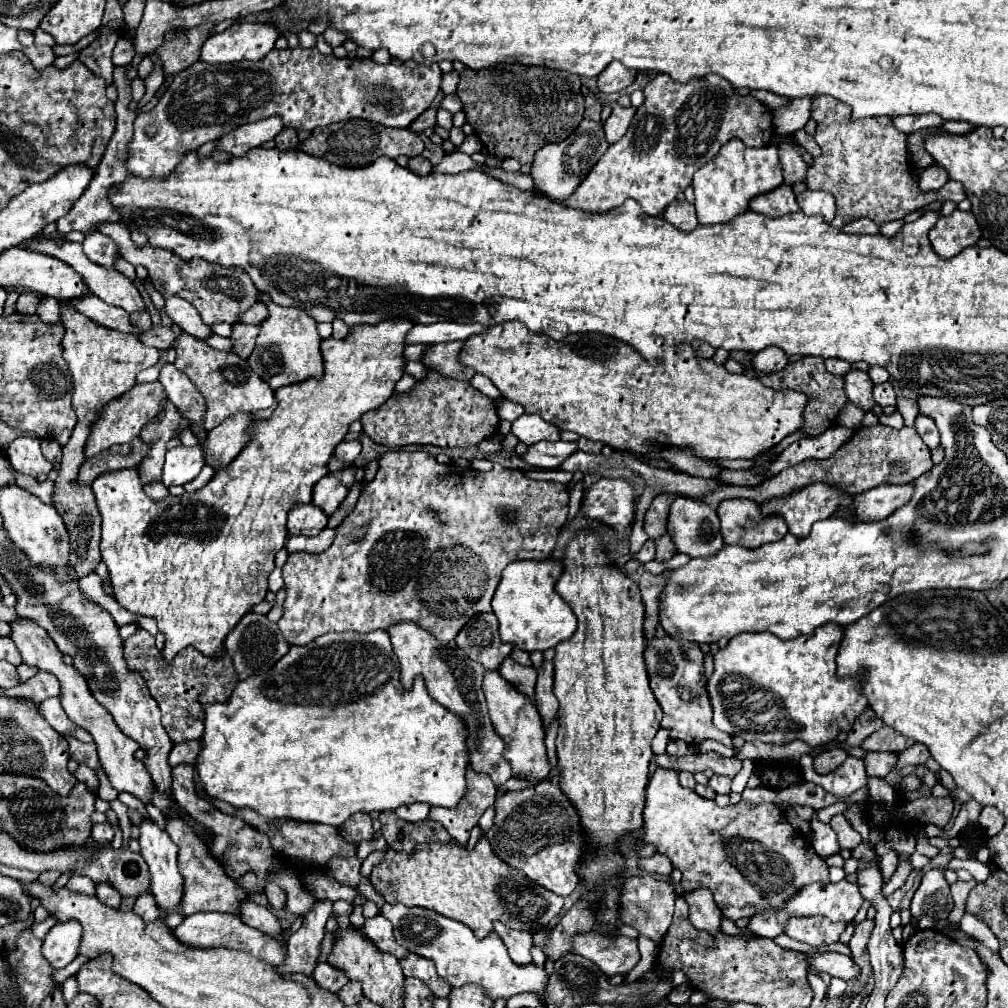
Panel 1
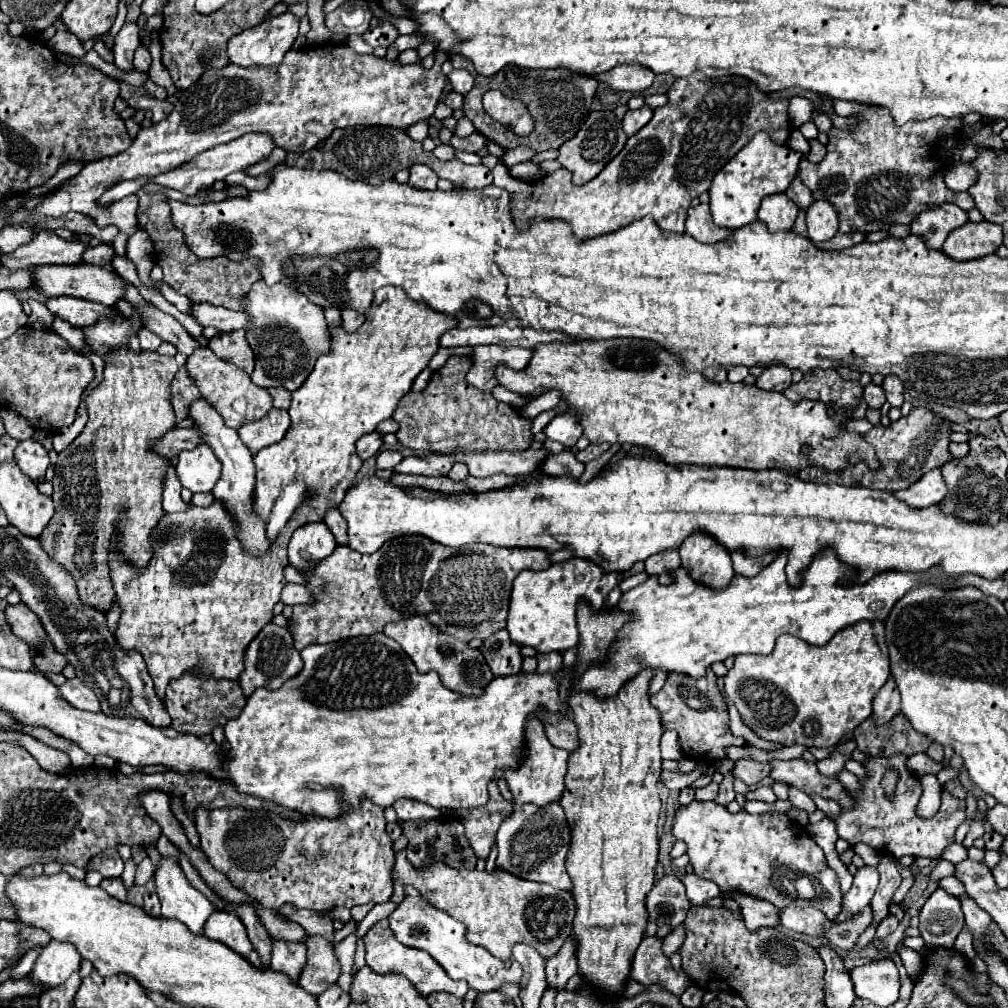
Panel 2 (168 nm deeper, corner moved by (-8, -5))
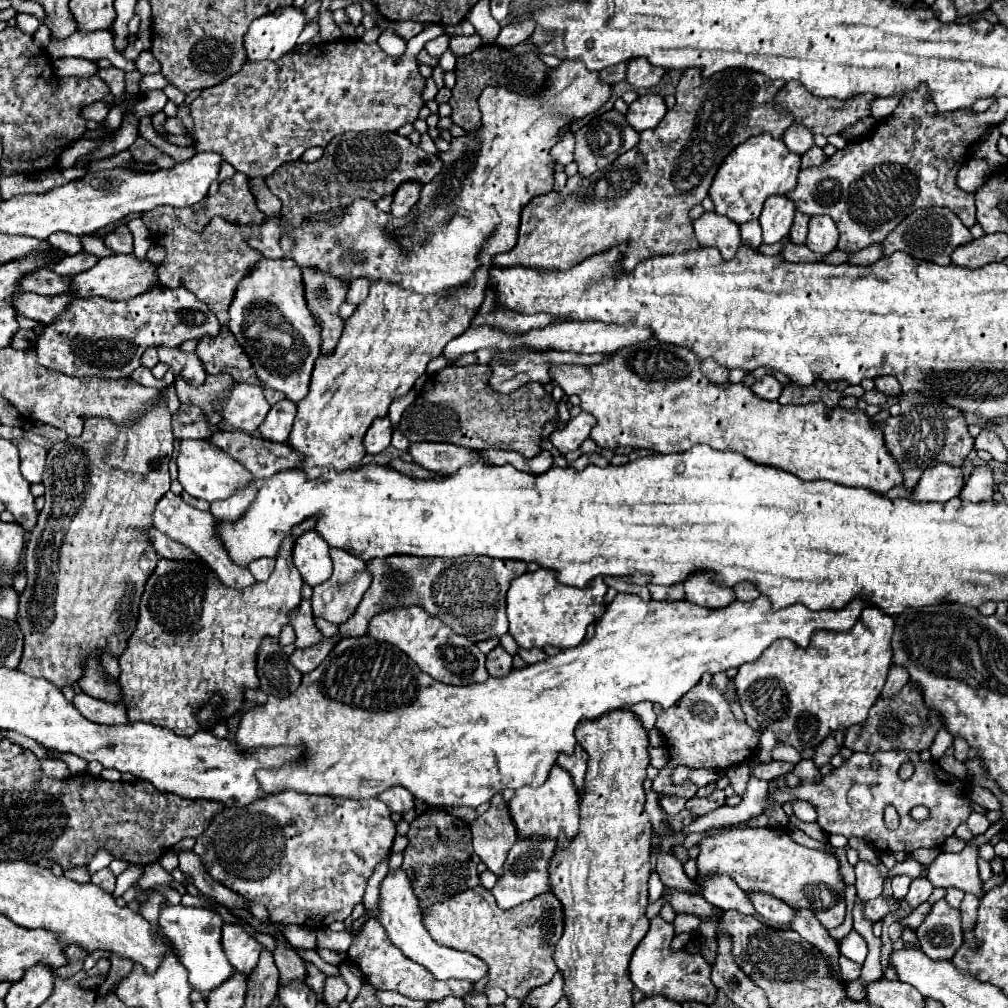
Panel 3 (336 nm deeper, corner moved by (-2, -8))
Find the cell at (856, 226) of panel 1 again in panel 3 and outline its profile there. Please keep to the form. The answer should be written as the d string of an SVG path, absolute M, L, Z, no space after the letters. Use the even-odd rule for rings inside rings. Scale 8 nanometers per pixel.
M788 242L784 246L782 256L788 262L820 262L820 260L824 260L824 254L816 254L816 252L808 250L806 244L794 244L794 242Z

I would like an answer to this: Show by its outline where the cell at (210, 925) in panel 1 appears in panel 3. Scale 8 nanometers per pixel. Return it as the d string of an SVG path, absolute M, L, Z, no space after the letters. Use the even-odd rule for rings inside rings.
M224 924L222 944L224 954L228 954L228 962L234 966L236 972L250 974L254 970L262 944L248 936L238 924Z

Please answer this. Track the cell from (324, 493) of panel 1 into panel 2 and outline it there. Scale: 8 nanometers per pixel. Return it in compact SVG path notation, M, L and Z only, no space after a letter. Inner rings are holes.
M338 509L330 511L330 515L326 515L324 523L326 523L326 525L328 525L328 529L332 531L332 535L334 535L334 539L336 539L336 543L338 543L338 545L348 545L346 521L342 519L342 515L340 515L340 511L338 511Z

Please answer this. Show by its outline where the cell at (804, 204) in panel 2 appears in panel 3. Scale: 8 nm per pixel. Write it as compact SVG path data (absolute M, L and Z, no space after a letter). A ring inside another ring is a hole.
M796 212L794 214L794 224L792 224L792 230L790 230L790 240L796 242L796 244L802 244L806 240L806 234L808 234L808 216L806 214L800 214Z

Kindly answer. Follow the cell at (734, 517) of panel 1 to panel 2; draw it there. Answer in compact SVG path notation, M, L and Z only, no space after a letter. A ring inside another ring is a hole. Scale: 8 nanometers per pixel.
M732 553L732 563L734 563L734 571L738 575L744 575L744 577L754 577L758 575L764 567L768 567L768 563L772 563L776 557L776 553L766 553L762 555L760 559L752 559L752 557L744 557L740 553Z

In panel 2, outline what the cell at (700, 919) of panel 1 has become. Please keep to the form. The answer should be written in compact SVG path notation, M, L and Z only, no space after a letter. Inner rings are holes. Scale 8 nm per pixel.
M686 873L680 881L684 883L686 895L688 895L692 905L704 905L708 899L720 895L720 889L718 889L716 883L710 883L708 879L702 879L698 875L688 875Z

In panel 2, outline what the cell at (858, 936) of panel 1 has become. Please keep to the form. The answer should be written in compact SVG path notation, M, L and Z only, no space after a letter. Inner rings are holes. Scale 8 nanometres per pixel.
M888 915L880 925L878 925L878 931L876 931L876 937L884 939L886 935L890 935L894 929L898 927L898 919L894 915Z

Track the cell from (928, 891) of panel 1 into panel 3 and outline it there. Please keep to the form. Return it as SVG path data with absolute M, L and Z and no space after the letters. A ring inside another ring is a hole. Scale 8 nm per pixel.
M938 900L916 928L918 944L932 960L950 960L962 944L960 910Z

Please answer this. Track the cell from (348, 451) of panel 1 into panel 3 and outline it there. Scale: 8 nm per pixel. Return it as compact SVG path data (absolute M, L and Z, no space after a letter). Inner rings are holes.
M378 418L368 428L368 434L364 436L364 450L366 450L366 454L374 456L374 454L382 452L390 444L390 438L392 438L392 428L390 428L388 418Z

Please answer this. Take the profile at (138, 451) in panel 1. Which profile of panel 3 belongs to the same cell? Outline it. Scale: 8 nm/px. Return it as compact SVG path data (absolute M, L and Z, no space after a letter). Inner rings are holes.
M220 430L206 440L212 440L212 444L216 444L220 450L236 458L236 462L244 464L244 468L256 480L264 480L280 470L300 466L300 454L294 452L288 444L268 442L246 432Z

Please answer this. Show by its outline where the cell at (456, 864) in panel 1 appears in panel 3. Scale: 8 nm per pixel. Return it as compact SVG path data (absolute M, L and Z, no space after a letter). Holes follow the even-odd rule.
M476 886L474 890L456 894L456 898L450 898L446 904L436 902L436 906L424 908L422 916L426 930L436 942L480 956L480 960L488 964L488 988L506 988L506 994L518 1000L522 1000L532 988L552 980L554 972L558 970L552 956L558 940L562 938L564 908L552 892L502 910L498 908L490 890Z

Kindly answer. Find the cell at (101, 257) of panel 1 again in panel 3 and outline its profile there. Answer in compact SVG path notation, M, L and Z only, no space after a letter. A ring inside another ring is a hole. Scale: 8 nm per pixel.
M78 252L74 256L64 256L58 264L52 266L52 270L60 276L72 276L72 274L80 274L84 270L90 270L100 258L88 252Z

